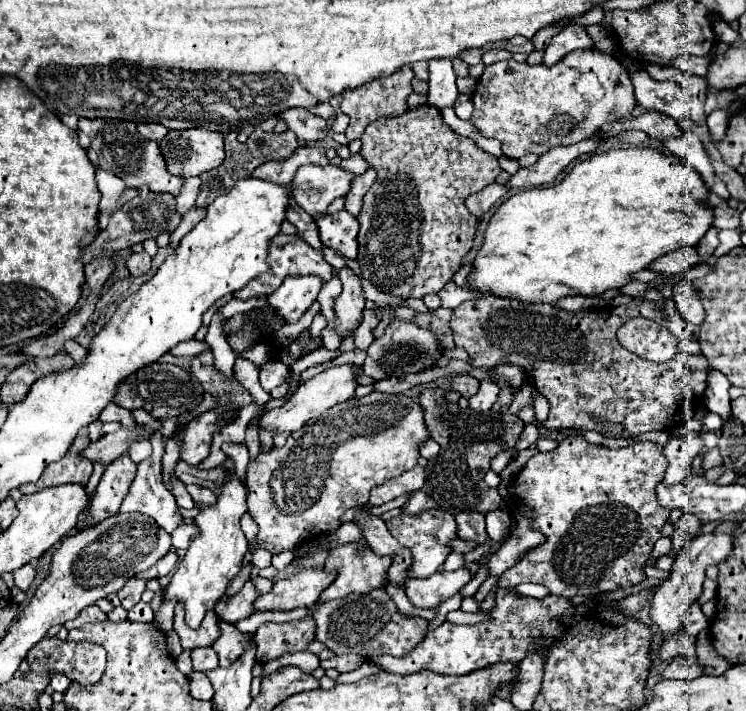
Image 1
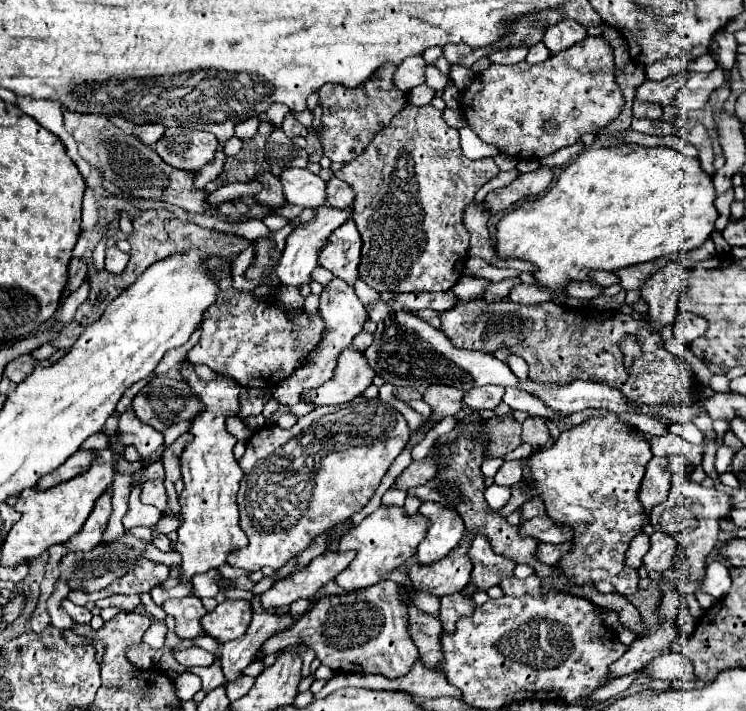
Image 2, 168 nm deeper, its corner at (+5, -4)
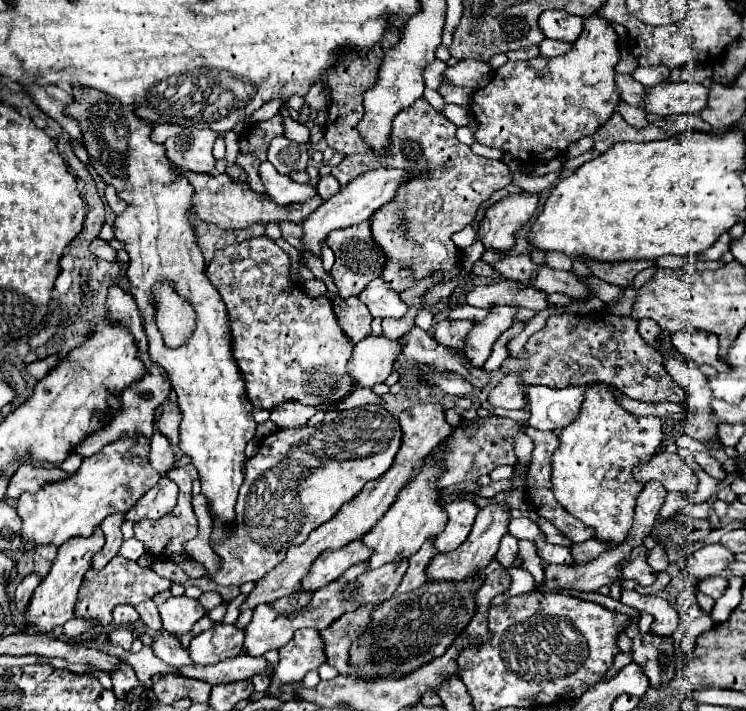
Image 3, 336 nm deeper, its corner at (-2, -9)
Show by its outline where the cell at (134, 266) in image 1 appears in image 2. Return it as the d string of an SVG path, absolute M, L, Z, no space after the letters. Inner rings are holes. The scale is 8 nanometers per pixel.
M115 245L107 249L107 257L105 257L105 269L107 269L109 273L113 273L113 275L123 273L123 271L125 271L125 267L127 267L127 263L129 263L129 255L127 255L127 253L119 251Z

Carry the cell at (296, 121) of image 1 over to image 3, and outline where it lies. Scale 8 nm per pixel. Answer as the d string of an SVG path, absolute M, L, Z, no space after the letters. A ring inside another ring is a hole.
M286 118L282 120L282 126L284 126L284 136L288 140L294 140L294 142L306 142L310 138L308 134L308 128L304 124L298 124L296 120L292 118Z

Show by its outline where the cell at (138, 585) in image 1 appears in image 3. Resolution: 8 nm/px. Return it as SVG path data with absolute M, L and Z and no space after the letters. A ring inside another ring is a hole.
M116 606L114 608L114 624L116 626L128 626L138 622L138 612L132 606Z

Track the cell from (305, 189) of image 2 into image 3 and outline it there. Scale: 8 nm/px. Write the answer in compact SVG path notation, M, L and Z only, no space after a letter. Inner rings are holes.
M262 162L258 168L258 174L266 188L266 196L276 204L286 206L292 202L302 202L316 194L316 186L292 182L288 176L278 174L270 162Z

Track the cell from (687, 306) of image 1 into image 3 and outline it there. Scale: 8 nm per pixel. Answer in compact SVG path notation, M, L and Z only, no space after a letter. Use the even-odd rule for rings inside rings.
M678 332L672 334L672 346L682 352L692 364L708 364L718 372L730 372L730 366L720 361L718 356L718 336L710 332Z

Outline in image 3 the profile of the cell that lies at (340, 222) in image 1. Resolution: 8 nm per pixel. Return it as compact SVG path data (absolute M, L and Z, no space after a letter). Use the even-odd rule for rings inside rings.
M362 222L356 226L348 226L348 228L338 228L338 230L330 232L330 236L326 238L326 244L332 248L332 252L336 256L336 262L330 270L330 274L334 276L334 282L340 290L342 298L358 296L370 280L374 280L382 274L382 268L386 264L386 254L376 244L376 260L374 260L374 238L370 232L370 222Z

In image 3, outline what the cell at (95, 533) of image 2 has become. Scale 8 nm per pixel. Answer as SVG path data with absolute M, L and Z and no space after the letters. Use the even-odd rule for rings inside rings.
M96 528L92 538L74 536L72 540L66 540L66 544L62 544L58 548L58 556L52 562L48 576L34 590L34 596L30 598L30 604L24 612L24 628L38 628L40 634L52 634L56 626L62 626L64 622L74 618L74 604L76 604L78 588L82 584L82 576L90 568L92 556L102 550L104 542L106 542L104 532L100 528Z

